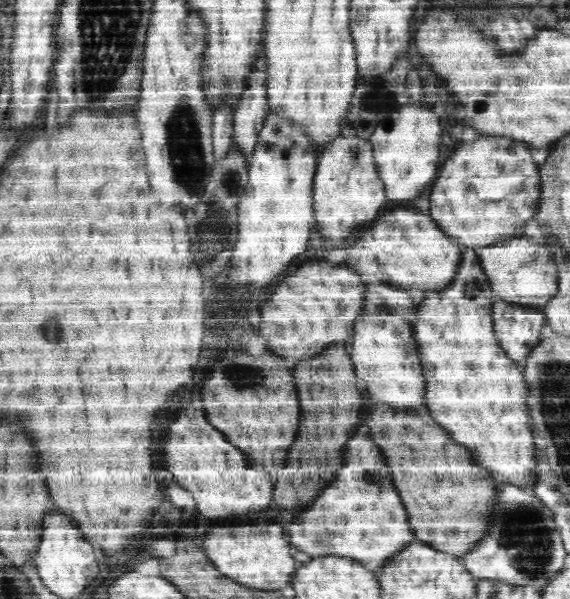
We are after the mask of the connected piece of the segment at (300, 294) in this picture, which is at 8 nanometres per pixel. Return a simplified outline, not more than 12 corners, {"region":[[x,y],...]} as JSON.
{"region":[[304,265],[262,307],[276,355],[349,345],[368,283],[350,267]]}

